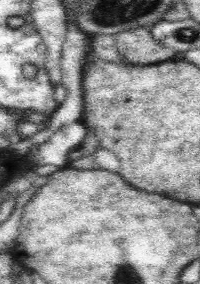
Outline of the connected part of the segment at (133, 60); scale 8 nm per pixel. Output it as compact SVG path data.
M152 25L139 26L133 29L128 29L122 32L117 32L114 35L118 51L122 55L122 59L132 65L152 65L165 61L174 60L177 56L177 51L172 50L168 46L163 46L152 37Z

